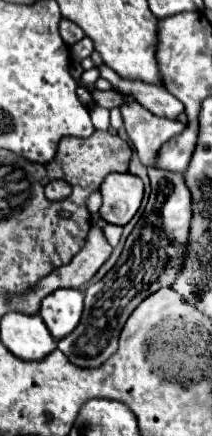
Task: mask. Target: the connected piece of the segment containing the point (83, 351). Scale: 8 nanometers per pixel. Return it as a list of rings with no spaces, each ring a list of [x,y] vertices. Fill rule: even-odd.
[[[149,168],[151,194],[143,210],[143,216],[135,230],[129,234],[119,262],[103,276],[101,282],[91,284],[85,290],[85,310],[79,326],[63,340],[57,348],[77,366],[99,366],[117,350],[119,334],[125,326],[129,314],[159,288],[171,286],[183,270],[183,260],[187,258],[191,218],[193,218],[193,198],[187,188],[185,176],[161,168]]]

